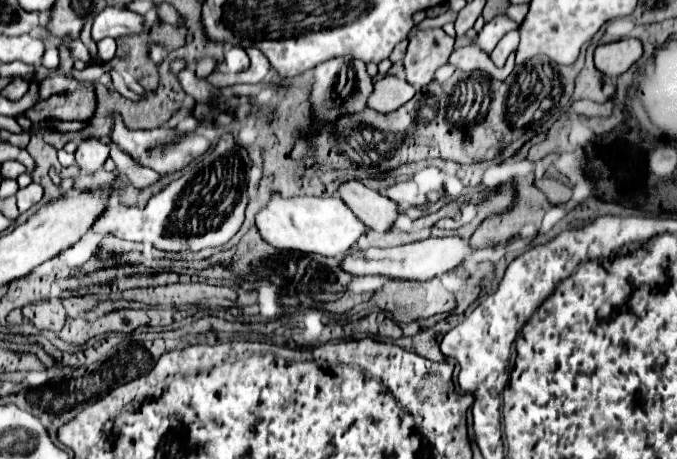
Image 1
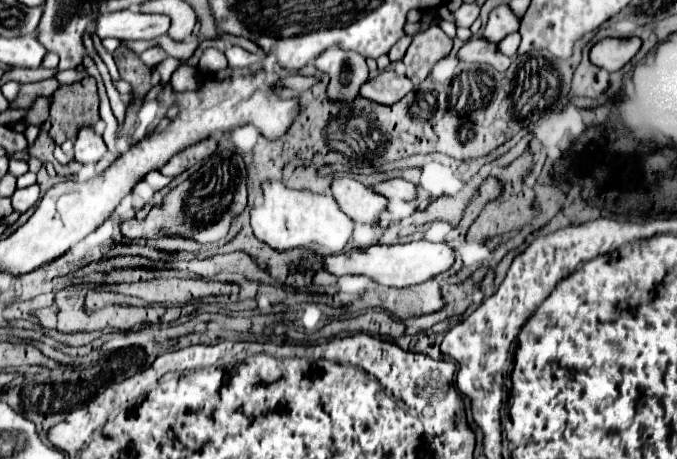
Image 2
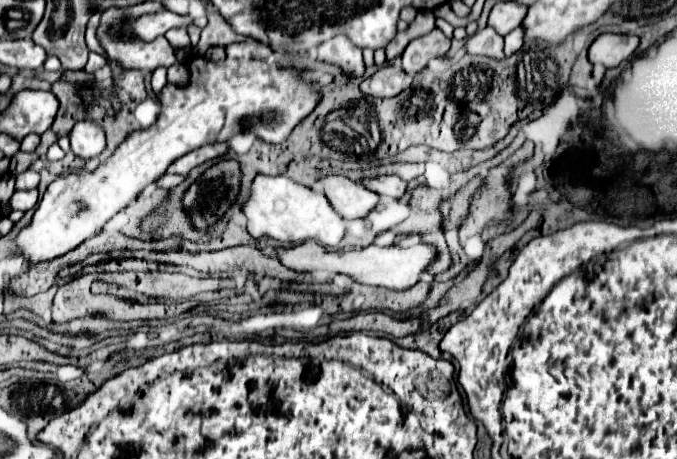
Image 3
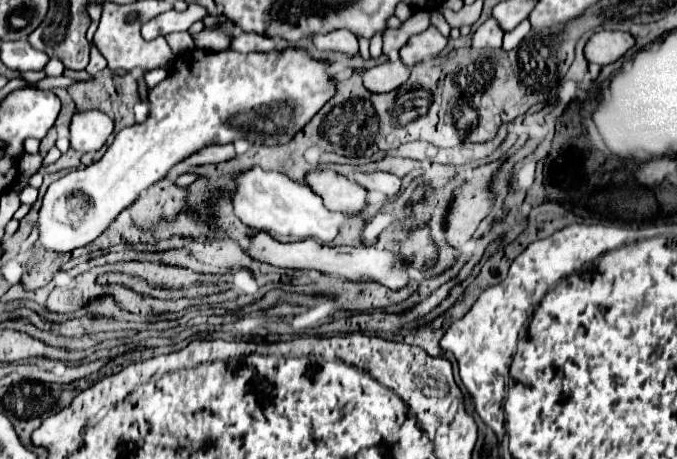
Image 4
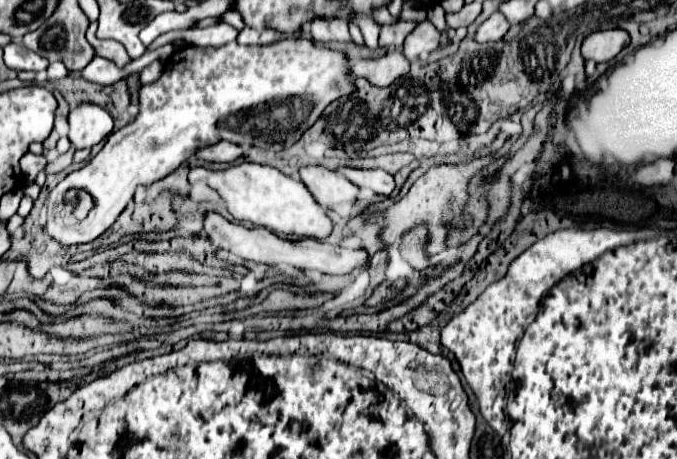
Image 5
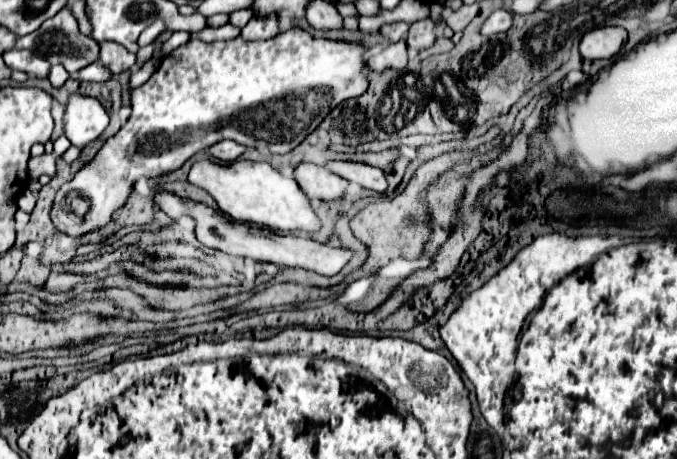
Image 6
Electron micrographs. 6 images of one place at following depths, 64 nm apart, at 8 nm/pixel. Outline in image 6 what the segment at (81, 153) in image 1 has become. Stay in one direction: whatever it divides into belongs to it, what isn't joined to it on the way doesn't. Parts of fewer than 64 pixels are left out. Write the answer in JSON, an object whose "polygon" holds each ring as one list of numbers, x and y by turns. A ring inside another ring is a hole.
{"polygon":[[72,94,64,112,64,134,74,146,82,148,104,132,108,120,106,110,96,98]]}

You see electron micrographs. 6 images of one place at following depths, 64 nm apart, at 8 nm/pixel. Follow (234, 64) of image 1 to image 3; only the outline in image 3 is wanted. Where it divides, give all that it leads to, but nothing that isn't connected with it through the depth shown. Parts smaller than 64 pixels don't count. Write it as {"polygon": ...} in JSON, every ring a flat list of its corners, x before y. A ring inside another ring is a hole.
{"polygon":[[248,38,246,42,236,42,226,46,226,56,230,58,270,58,272,48,268,44,262,44,254,38]]}

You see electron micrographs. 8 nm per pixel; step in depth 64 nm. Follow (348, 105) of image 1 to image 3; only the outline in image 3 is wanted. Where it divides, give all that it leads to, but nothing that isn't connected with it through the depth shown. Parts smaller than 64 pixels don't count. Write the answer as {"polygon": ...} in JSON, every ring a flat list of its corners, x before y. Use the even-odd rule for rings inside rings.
{"polygon":[[334,36,326,42,322,42,316,48,318,60,326,60,332,64,338,64,348,74,362,74,364,62,362,62,362,50,350,42,348,36]]}

